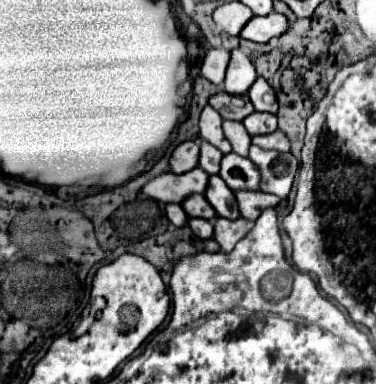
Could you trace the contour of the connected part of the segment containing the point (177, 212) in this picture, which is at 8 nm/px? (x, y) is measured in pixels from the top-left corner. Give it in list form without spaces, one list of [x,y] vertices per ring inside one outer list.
[[[167,204],[165,212],[167,212],[167,218],[173,226],[185,226],[187,224],[187,214],[179,204]]]

